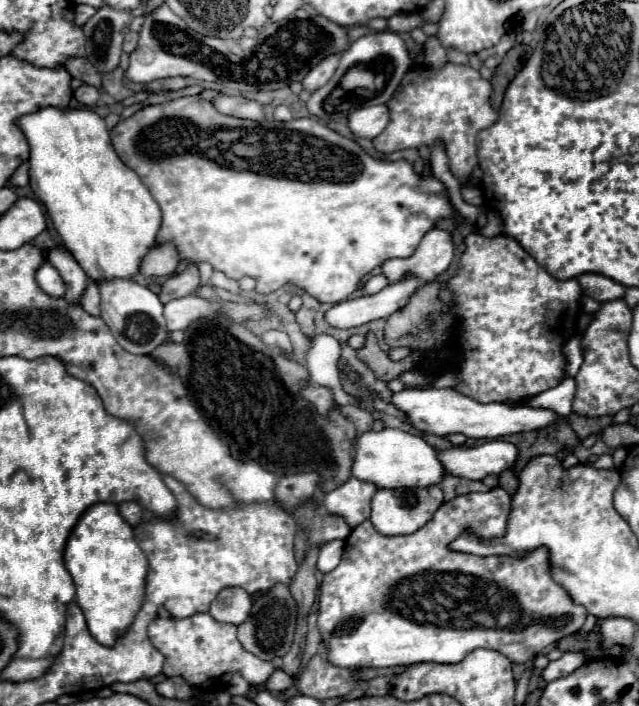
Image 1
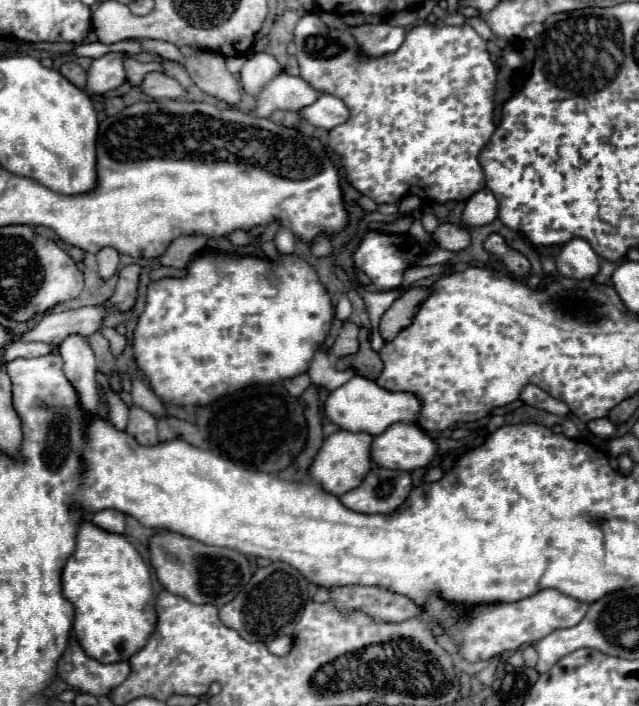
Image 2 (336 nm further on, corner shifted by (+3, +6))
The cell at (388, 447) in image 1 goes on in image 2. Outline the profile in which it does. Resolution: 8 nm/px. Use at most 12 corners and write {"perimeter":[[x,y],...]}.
{"perimeter":[[334,432],[308,476],[334,496],[346,494],[374,466],[372,436]]}

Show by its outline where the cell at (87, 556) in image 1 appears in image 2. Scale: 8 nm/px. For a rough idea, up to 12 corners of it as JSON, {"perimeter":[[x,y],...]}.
{"perimeter":[[90,520],[62,572],[74,634],[102,664],[156,628],[150,572]]}

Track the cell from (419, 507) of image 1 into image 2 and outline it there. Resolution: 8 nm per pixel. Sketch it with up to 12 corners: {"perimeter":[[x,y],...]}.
{"perimeter":[[374,466],[340,496],[354,512],[388,514],[408,498],[408,472]]}

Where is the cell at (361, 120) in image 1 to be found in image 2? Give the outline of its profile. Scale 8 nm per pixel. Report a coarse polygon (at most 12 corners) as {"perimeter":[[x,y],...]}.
{"perimeter":[[320,94],[298,114],[312,126],[330,130],[348,118],[340,98]]}

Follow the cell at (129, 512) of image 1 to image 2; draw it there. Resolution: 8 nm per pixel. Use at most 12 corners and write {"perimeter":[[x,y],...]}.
{"perimeter":[[100,510],[90,522],[106,532],[124,532],[124,514]]}

